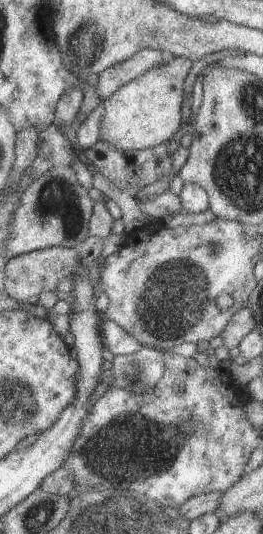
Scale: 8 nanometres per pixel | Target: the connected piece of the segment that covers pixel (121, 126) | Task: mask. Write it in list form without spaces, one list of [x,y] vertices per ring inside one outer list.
[[[169,55],[162,65],[139,74],[136,79],[110,94],[104,101],[105,115],[99,139],[113,143],[122,152],[131,152],[164,144],[178,137],[182,125],[180,108],[184,105],[184,79],[192,69],[192,62],[184,56]]]

